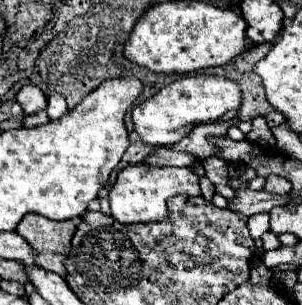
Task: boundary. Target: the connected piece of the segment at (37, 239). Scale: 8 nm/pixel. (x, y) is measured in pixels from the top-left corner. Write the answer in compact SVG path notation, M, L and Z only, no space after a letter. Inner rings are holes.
M28 213L18 223L16 231L38 251L38 267L66 277L64 259L68 257L68 247L76 233L76 225L72 221L50 221L42 215Z

